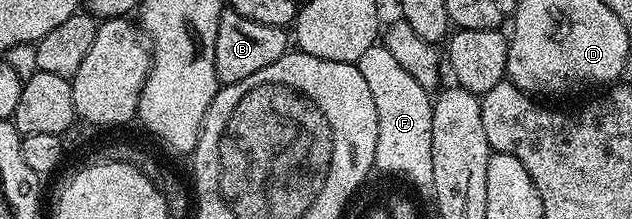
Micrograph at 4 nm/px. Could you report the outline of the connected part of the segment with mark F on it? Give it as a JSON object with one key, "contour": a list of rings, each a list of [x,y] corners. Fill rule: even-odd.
{"contour":[[[384,43],[367,47],[355,63],[363,75],[367,87],[371,87],[371,99],[375,99],[375,115],[379,115],[379,139],[375,139],[374,166],[385,173],[406,177],[413,185],[432,186],[431,175],[431,119],[433,102],[430,90],[425,89],[410,75]]]}

